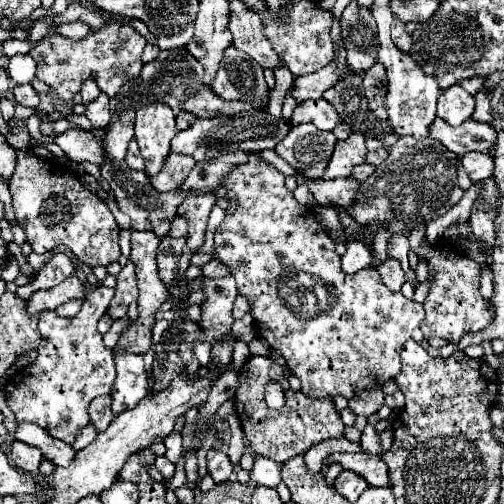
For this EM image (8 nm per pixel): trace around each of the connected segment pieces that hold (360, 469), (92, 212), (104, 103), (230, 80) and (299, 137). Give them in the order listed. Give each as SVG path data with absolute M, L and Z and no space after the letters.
M333 453L329 455L331 463L341 463L343 469L351 469L367 479L371 487L391 487L387 465L377 455L367 453Z
M15 151L17 153L17 165L15 165L15 173L11 179L11 197L13 197L13 209L17 215L19 225L25 229L27 233L27 243L33 247L35 253L47 253L51 249L55 249L57 245L65 245L69 247L75 257L89 265L109 265L111 261L117 261L121 257L119 251L119 225L113 219L111 211L107 209L107 205L89 189L85 189L85 185L81 183L81 179L67 167L55 161L47 161L41 159L29 151Z
M101 93L97 101L93 101L93 103L89 103L89 105L87 105L87 113L85 113L85 117L87 117L87 119L89 119L97 129L107 127L107 125L109 125L109 121L111 121L109 97Z
M229 47L223 55L219 71L213 81L213 91L221 99L249 101L257 109L267 107L269 87L265 85L263 69L243 51Z
M295 125L285 135L283 143L275 147L275 151L295 169L303 171L307 177L319 179L331 159L331 151L335 147L335 135L319 131L317 127Z

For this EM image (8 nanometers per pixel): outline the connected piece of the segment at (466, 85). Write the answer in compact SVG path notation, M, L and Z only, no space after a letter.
M471 77L471 79L463 79L459 85L467 91L467 93L471 93L471 95L477 95L479 93L479 89L483 87L483 77Z

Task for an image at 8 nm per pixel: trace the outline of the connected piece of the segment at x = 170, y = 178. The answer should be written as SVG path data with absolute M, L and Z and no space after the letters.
M171 153L167 157L167 163L165 163L163 171L159 175L151 177L151 185L157 191L173 191L173 189L179 189L193 167L195 167L195 159L193 157L181 155L181 153Z

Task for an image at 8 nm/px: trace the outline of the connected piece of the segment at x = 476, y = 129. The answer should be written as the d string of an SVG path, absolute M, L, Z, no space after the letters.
M437 117L431 125L431 137L443 143L451 153L463 157L469 151L489 153L497 143L497 129L489 123L479 123L473 119L451 127L447 121Z

